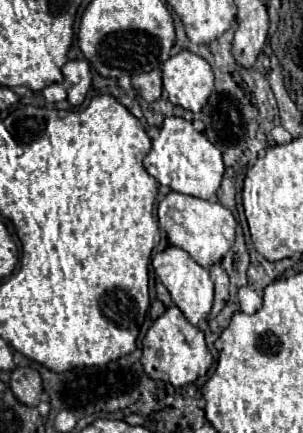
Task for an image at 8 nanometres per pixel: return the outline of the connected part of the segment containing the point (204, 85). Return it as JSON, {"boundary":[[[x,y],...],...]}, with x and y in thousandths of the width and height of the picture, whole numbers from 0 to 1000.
{"boundary":[[[614,113],[541,145],[535,187],[554,229],[640,261],[680,242],[706,206],[706,169],[686,141]]]}

